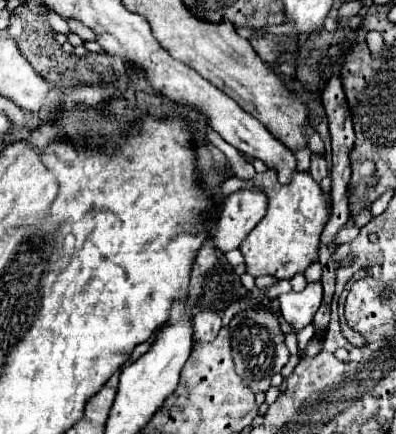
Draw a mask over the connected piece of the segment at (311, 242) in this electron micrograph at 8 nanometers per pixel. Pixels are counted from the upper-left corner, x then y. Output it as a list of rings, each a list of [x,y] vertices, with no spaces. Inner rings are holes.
[[[206,127],[206,139],[216,145],[228,159],[235,176],[240,179],[253,179],[256,186],[264,189],[268,195],[268,211],[264,219],[250,231],[250,235],[242,241],[240,251],[244,255],[246,271],[252,277],[258,275],[274,275],[278,279],[292,279],[296,273],[306,271],[306,267],[318,261],[318,247],[320,247],[320,233],[324,229],[324,221],[328,221],[328,203],[320,189],[320,185],[312,179],[308,171],[294,171],[290,183],[281,185],[274,169],[257,173],[244,155],[226,143],[214,129]]]

